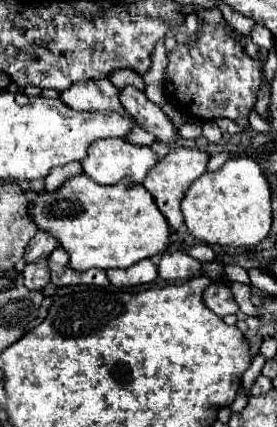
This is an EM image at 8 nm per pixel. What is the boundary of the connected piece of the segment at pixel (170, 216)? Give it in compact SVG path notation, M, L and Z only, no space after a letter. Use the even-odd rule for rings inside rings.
M177 146L165 158L161 158L155 164L155 168L151 168L151 172L147 174L147 178L143 180L143 186L153 194L159 210L163 212L163 216L167 218L169 226L175 232L185 230L183 212L181 212L181 200L183 200L187 188L191 186L191 182L195 178L199 178L207 170L207 162L209 162L209 154L207 152L203 152L199 148L183 148L183 146Z

